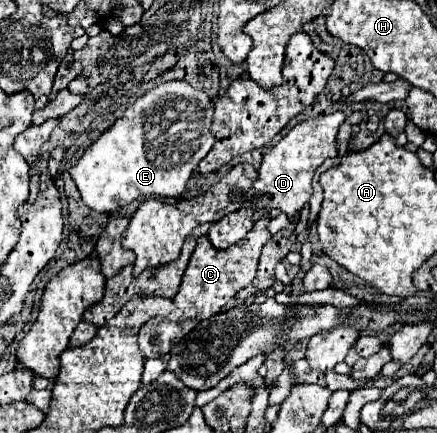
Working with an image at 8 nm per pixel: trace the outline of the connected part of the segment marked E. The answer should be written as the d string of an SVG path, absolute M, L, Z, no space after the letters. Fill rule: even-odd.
M185 79L165 81L141 95L109 129L105 129L85 149L77 165L71 167L69 173L81 193L83 203L97 213L111 213L139 197L179 197L185 191L187 181L197 169L199 161L213 149L213 113L213 99L205 91L191 87L191 83Z

